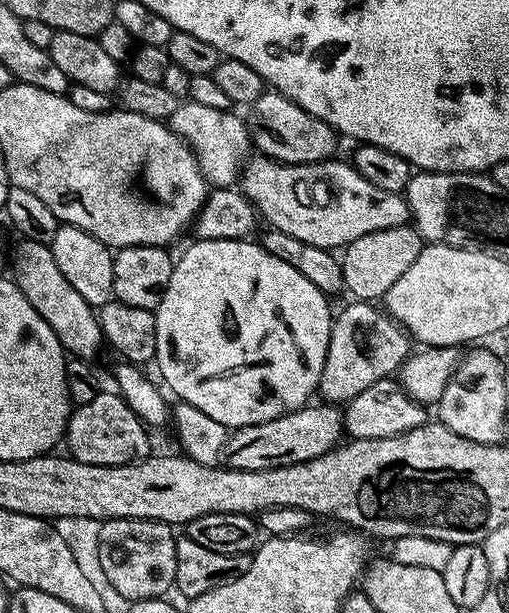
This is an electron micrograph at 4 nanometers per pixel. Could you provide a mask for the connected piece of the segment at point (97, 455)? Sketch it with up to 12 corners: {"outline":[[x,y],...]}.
{"outline":[[100,392],[66,424],[69,457],[123,466],[151,457],[147,427]]}

